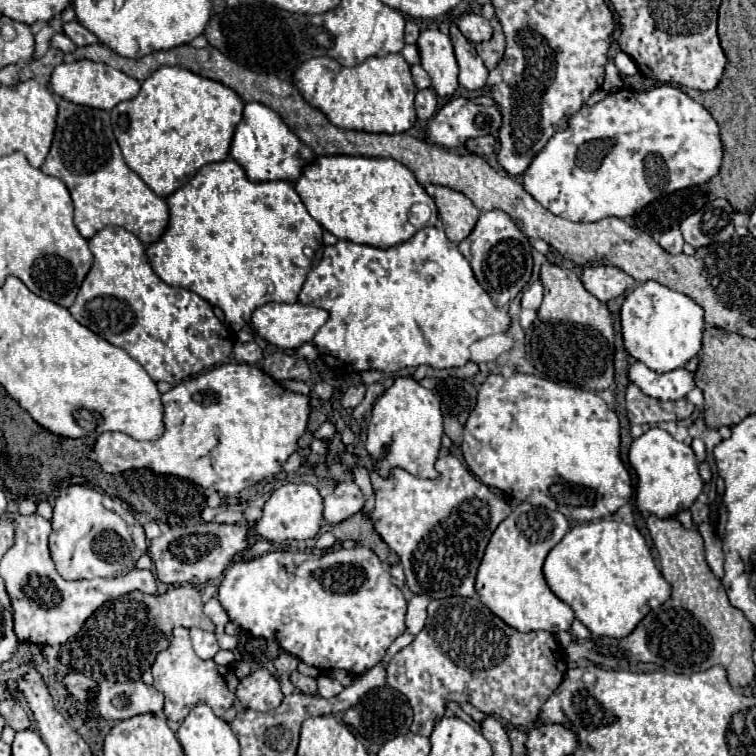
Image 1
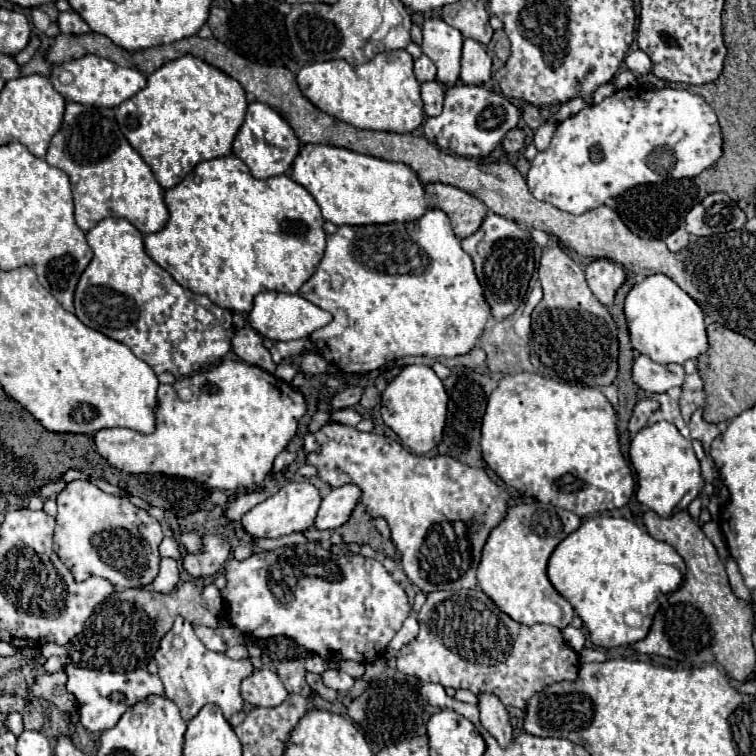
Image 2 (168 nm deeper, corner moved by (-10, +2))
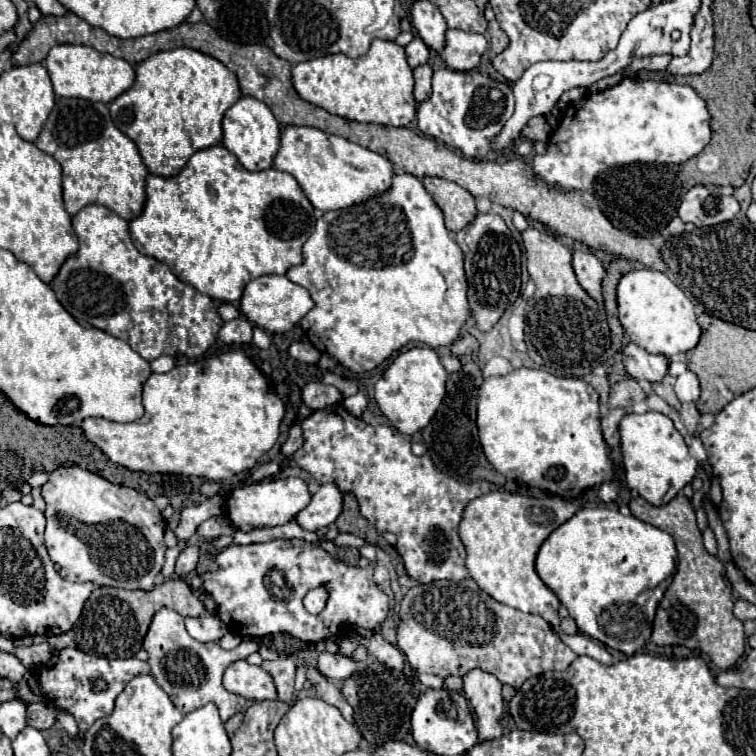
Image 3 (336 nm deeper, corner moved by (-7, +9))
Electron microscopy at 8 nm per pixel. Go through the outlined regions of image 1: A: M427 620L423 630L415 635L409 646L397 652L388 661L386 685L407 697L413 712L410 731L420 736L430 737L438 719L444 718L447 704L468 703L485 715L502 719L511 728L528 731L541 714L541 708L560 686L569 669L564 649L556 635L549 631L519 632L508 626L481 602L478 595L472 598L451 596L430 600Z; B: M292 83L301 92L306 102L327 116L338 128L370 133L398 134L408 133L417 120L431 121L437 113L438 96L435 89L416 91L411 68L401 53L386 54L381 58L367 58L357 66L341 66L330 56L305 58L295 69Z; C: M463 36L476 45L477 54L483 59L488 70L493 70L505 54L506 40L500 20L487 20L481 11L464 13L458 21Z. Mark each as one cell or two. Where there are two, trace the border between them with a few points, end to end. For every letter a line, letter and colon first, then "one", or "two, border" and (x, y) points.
A: one
B: two, border (416, 91), (414, 95), (414, 108), (418, 119)
C: two, border (490, 20), (489, 23), (493, 31), (492, 35), (488, 39), (475, 44)

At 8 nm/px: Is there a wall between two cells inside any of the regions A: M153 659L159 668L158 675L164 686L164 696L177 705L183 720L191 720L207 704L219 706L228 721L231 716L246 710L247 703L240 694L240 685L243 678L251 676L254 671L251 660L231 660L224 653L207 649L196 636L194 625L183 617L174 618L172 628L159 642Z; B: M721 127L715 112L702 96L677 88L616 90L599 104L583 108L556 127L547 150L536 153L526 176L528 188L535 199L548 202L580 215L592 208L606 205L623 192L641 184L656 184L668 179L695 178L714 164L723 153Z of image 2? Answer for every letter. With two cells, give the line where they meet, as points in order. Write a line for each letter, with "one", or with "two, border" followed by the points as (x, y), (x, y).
A: one
B: one

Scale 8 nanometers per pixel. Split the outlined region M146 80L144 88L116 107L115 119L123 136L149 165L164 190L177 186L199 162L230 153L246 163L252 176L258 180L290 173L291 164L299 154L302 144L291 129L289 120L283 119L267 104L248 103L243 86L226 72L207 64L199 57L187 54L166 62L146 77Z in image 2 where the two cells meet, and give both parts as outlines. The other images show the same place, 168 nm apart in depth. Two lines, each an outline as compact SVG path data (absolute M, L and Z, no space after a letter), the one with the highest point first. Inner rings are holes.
M191 54L166 62L146 80L144 88L116 107L115 119L123 136L149 165L164 190L177 186L199 162L232 153L232 142L248 107L246 92L238 80Z
M261 102L248 103L245 120L232 142L232 154L240 158L249 167L254 178L266 180L280 174L289 174L295 156L299 154L302 144L291 129L289 120L267 104Z

